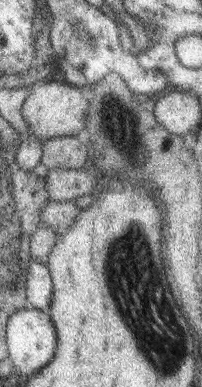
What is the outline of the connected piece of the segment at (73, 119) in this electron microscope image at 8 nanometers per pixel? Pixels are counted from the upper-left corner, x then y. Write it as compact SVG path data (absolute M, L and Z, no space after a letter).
M38 82L33 84L30 95L24 100L21 115L33 135L44 141L53 137L77 136L86 127L89 102L88 90L61 82Z

